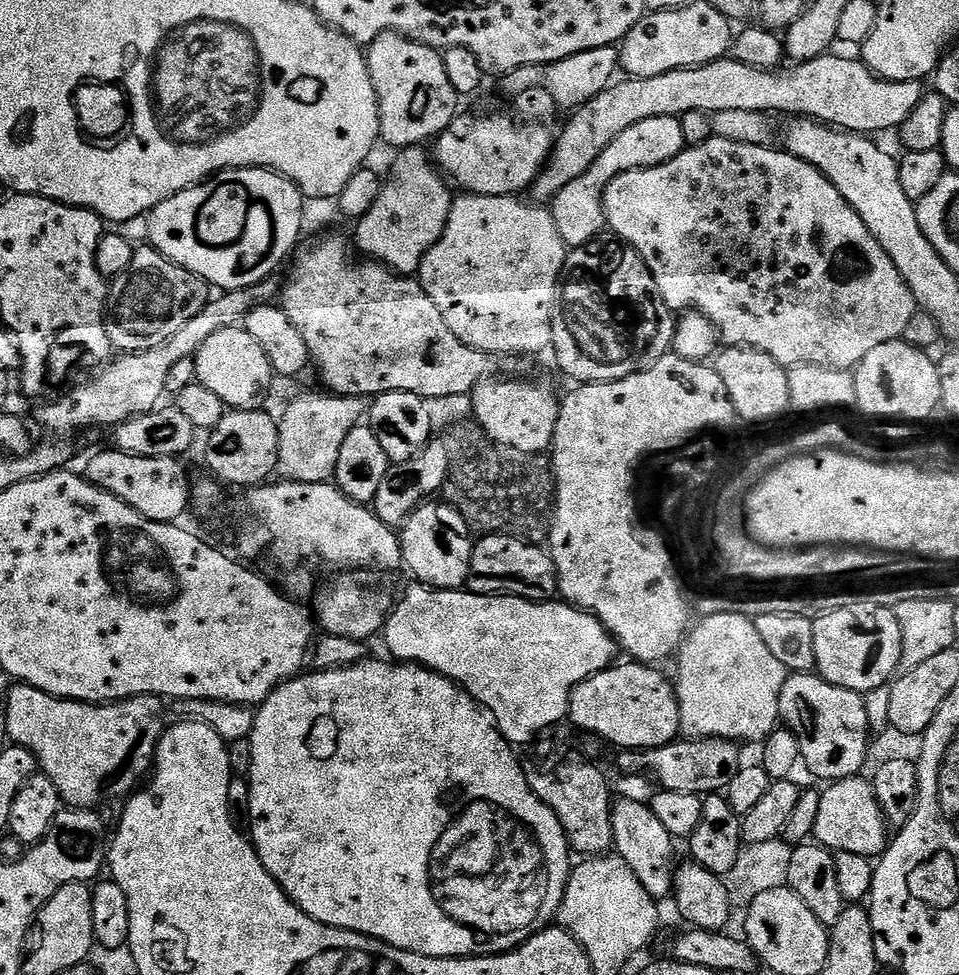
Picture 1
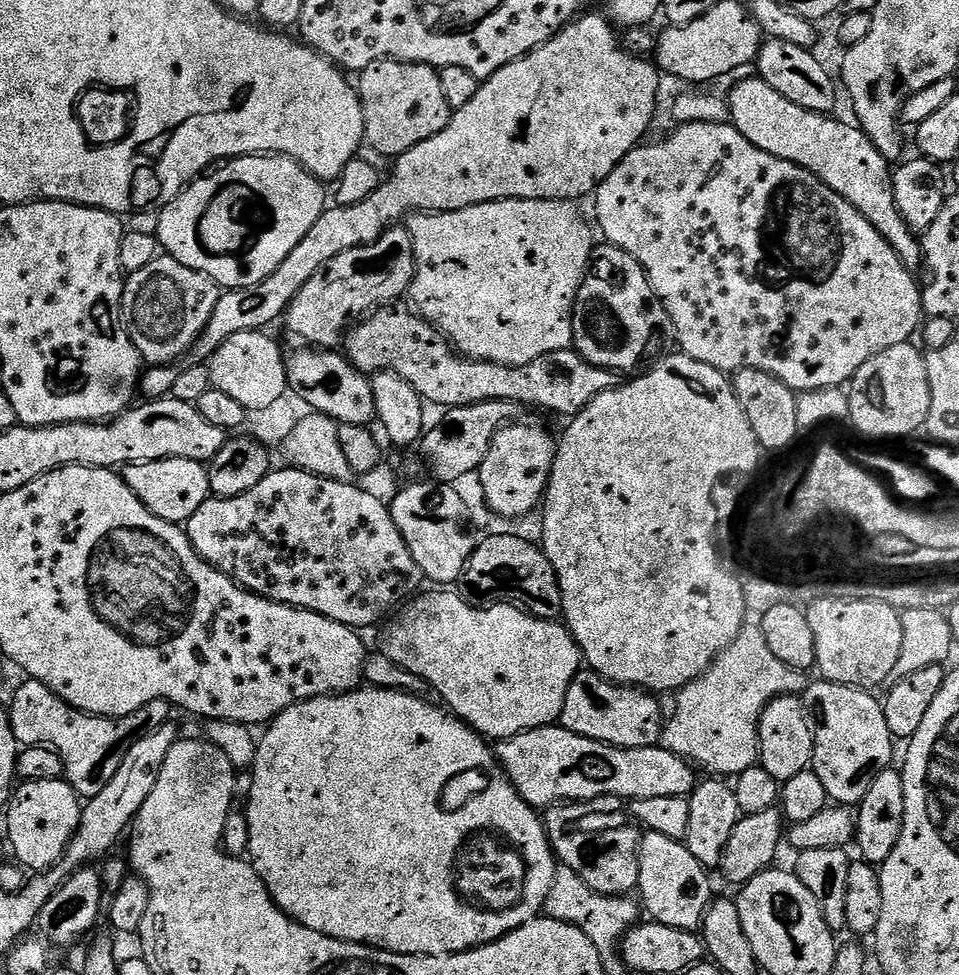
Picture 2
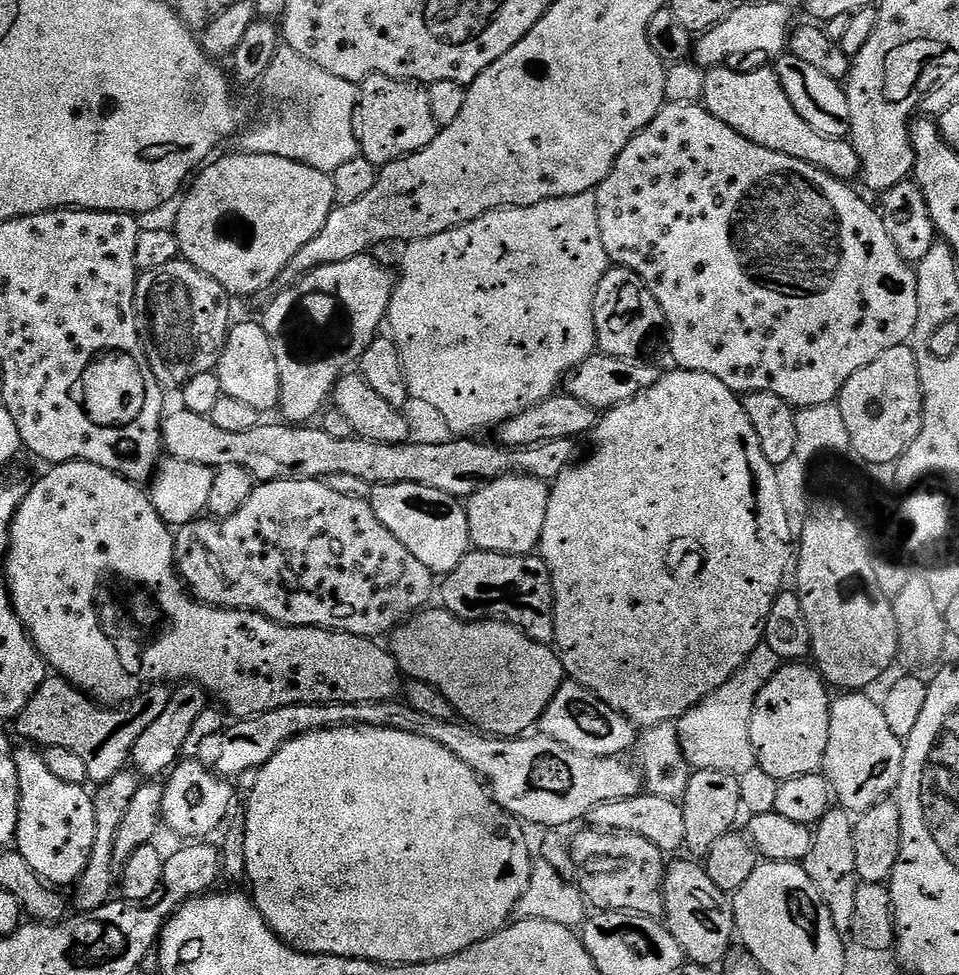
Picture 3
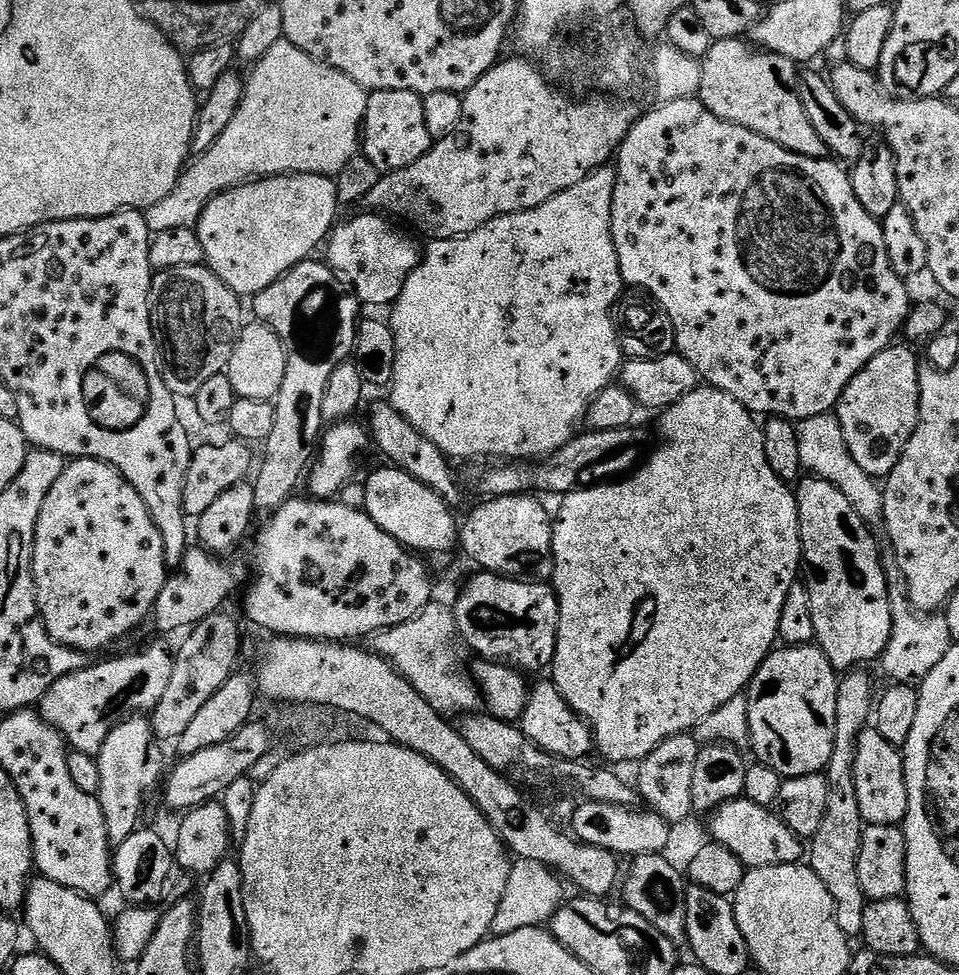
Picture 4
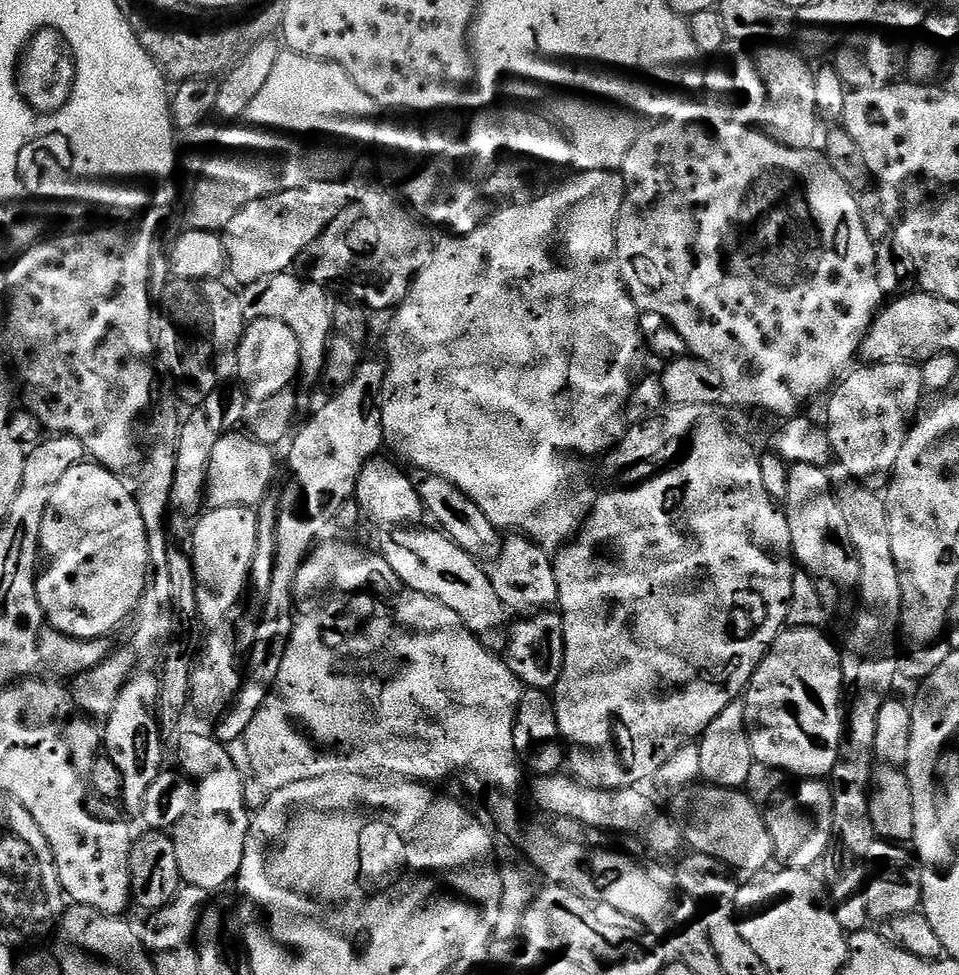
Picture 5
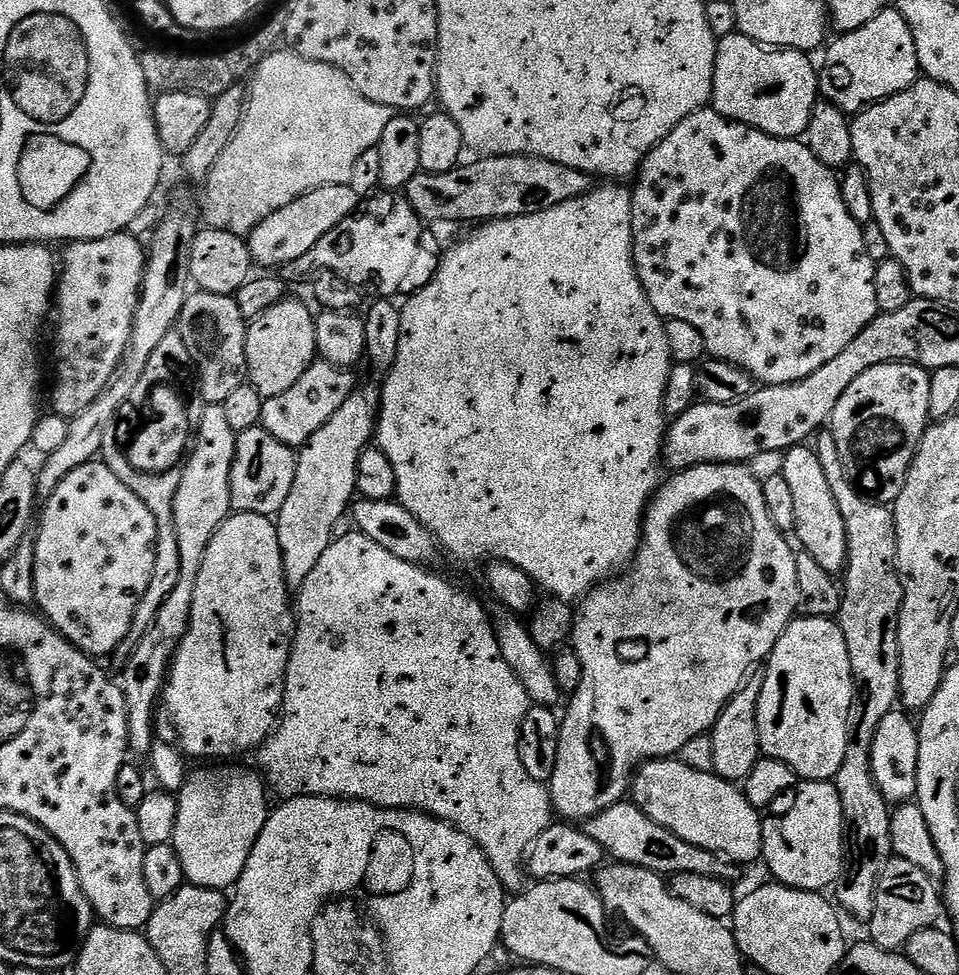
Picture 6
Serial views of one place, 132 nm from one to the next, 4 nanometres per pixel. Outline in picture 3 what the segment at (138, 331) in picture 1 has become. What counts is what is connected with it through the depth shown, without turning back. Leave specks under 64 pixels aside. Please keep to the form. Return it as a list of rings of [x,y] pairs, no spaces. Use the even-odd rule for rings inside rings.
[[[183,258],[174,262],[166,262],[166,266],[158,266],[158,270],[140,272],[137,275],[136,315],[139,327],[142,329],[148,361],[160,385],[183,386],[197,374],[206,374],[215,369],[228,341],[228,329],[234,323],[231,302],[233,303],[230,293],[218,282],[214,282],[214,278],[210,278],[205,272],[198,270],[190,261]]]

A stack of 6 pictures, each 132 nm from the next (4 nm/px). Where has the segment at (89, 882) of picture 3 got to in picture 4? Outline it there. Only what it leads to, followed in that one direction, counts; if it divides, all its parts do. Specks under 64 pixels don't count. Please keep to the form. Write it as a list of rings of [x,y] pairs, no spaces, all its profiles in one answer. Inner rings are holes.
[[[133,714],[110,730],[96,756],[98,770],[102,773],[102,790],[98,799],[106,818],[106,832],[114,846],[126,842],[126,838],[141,827],[144,803],[156,787],[156,791],[161,787],[166,767],[164,752],[160,748],[163,747],[161,741],[156,739],[151,719],[144,714]]]

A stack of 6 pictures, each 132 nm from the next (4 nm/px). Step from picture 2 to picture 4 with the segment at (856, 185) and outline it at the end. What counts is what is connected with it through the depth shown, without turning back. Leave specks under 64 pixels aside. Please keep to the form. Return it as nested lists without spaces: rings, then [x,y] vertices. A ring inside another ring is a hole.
[[[737,38],[735,40],[718,40],[713,43],[712,49],[702,57],[700,65],[702,82],[700,83],[698,99],[715,116],[726,122],[742,126],[799,156],[814,158],[815,160],[825,159],[829,155],[828,147],[826,142],[822,142],[822,138],[818,138],[818,130],[814,130],[814,126],[802,106],[799,91],[795,87],[787,88],[784,85],[784,72],[794,71],[793,73],[795,73],[798,68],[796,61],[787,60],[773,52],[753,50],[747,43],[744,45],[744,42],[743,39]]]

